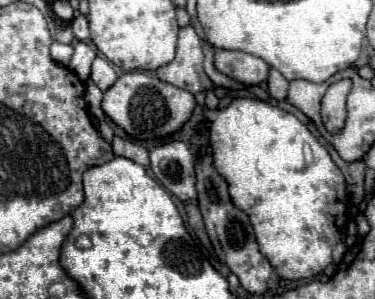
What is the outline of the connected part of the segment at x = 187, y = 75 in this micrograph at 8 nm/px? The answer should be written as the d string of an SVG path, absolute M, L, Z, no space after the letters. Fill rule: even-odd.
M193 26L179 30L177 56L171 64L161 66L157 70L157 76L163 82L169 82L191 94L213 88L213 82L203 72L203 50L201 50L201 42Z

